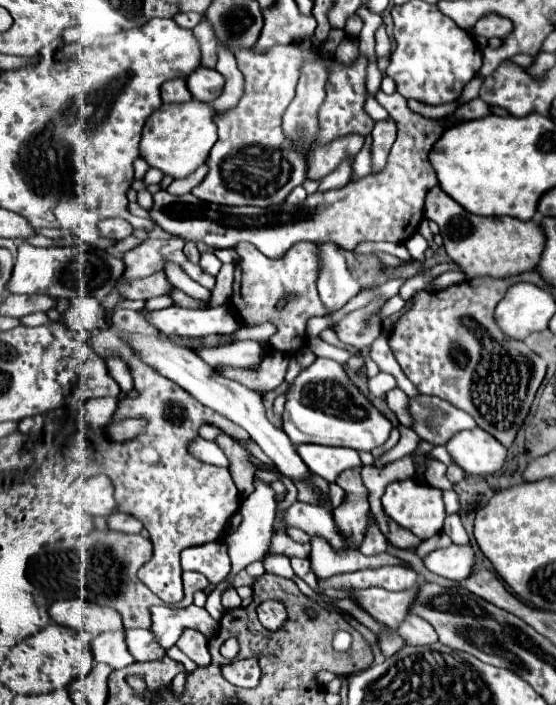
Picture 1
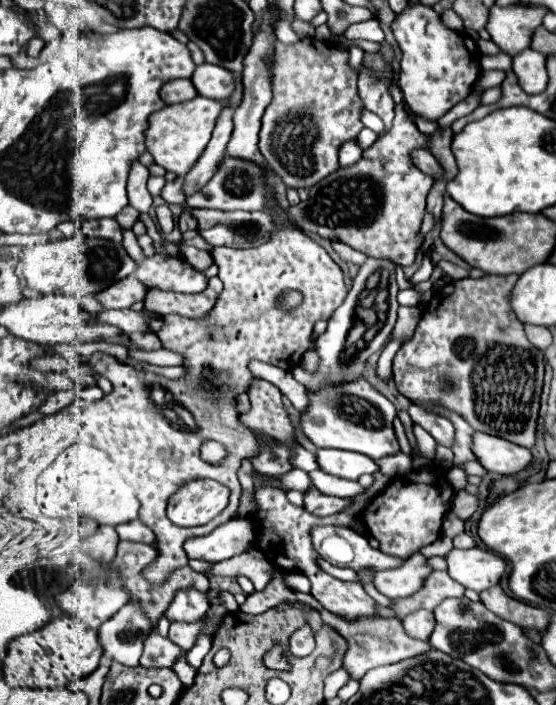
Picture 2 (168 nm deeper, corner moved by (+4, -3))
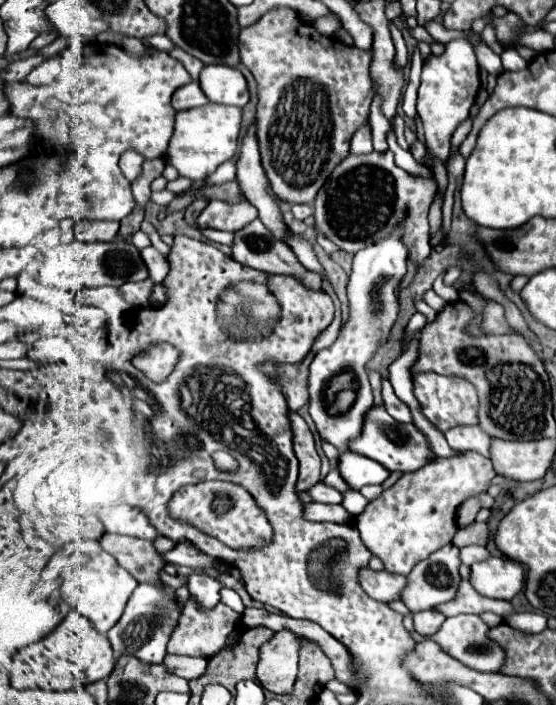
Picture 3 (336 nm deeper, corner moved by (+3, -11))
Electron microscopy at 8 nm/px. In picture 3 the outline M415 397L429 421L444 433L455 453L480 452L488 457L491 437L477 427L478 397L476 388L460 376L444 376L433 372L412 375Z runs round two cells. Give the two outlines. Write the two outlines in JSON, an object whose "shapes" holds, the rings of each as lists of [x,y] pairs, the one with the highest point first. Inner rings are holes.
{"shapes":[[[[433,372],[412,375],[415,397],[421,411],[441,432],[459,425],[476,425],[478,397],[476,388],[460,376],[444,376]]],[[[459,425],[444,432],[448,445],[455,453],[464,451],[480,452],[488,457],[491,437],[477,425]]]]}

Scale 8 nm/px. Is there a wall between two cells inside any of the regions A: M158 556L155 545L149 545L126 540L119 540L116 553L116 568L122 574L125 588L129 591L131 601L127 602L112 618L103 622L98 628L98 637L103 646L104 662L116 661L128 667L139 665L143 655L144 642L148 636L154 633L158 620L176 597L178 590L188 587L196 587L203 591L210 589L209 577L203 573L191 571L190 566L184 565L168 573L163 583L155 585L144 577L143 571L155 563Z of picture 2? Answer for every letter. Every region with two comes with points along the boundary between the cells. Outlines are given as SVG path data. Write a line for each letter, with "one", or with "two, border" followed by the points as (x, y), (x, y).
A: two, border (131, 599), (135, 599), (146, 612), (154, 628)

